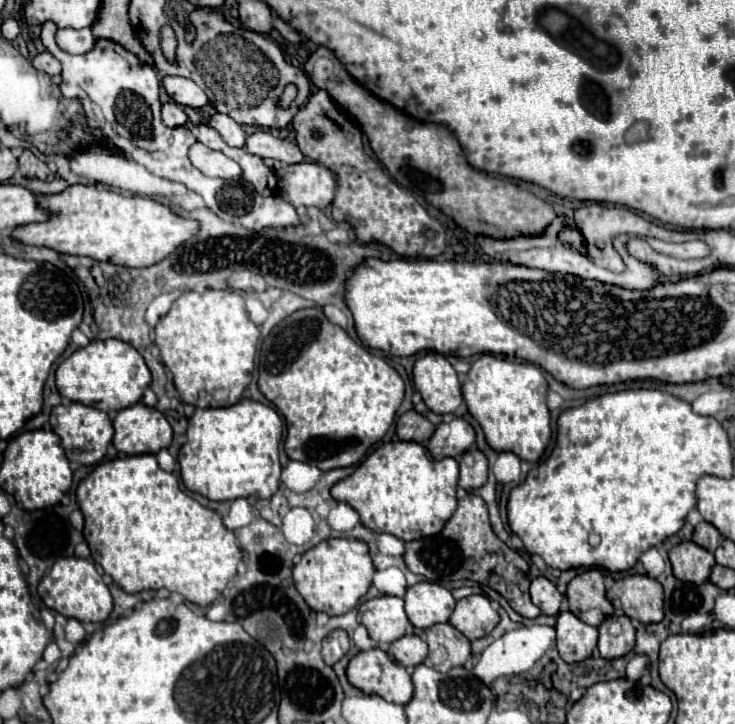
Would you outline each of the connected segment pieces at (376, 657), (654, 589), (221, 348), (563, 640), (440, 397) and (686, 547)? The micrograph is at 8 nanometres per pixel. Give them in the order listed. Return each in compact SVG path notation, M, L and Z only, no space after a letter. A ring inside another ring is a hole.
M381 648L359 652L347 666L349 682L365 694L377 694L393 704L407 704L413 698L413 682L405 666L389 658Z
M631 575L617 582L615 598L621 610L643 624L663 620L663 586L646 575Z
M205 290L205 292L183 292L155 326L155 344L161 350L161 360L165 368L173 374L175 388L183 402L197 408L219 408L231 406L241 400L243 390L251 382L255 368L255 352L259 340L259 326L253 324L245 310L245 300L235 290Z
M561 612L557 616L555 630L559 656L569 664L589 658L597 646L597 628L581 622L571 612Z
M429 352L419 358L413 368L413 380L423 402L435 414L453 414L463 402L459 376L443 354Z
M681 542L673 546L669 552L669 560L673 566L673 574L683 582L693 584L707 582L711 568L715 566L713 554L693 542Z

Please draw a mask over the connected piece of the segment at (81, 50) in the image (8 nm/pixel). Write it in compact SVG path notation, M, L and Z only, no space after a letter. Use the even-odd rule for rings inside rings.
M61 28L55 36L61 50L69 54L85 54L95 44L95 36L91 34L91 28L75 30L75 28Z

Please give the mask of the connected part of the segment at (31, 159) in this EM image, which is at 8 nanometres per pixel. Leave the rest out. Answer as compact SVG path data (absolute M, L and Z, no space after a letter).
M23 150L23 154L19 156L19 172L25 178L39 178L39 180L49 178L47 164L43 160L39 160L31 150Z

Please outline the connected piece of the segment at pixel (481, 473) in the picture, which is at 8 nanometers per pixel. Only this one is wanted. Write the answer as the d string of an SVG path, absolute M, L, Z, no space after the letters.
M471 448L463 454L459 460L461 474L459 474L459 486L465 490L477 490L487 480L487 458L479 448Z

